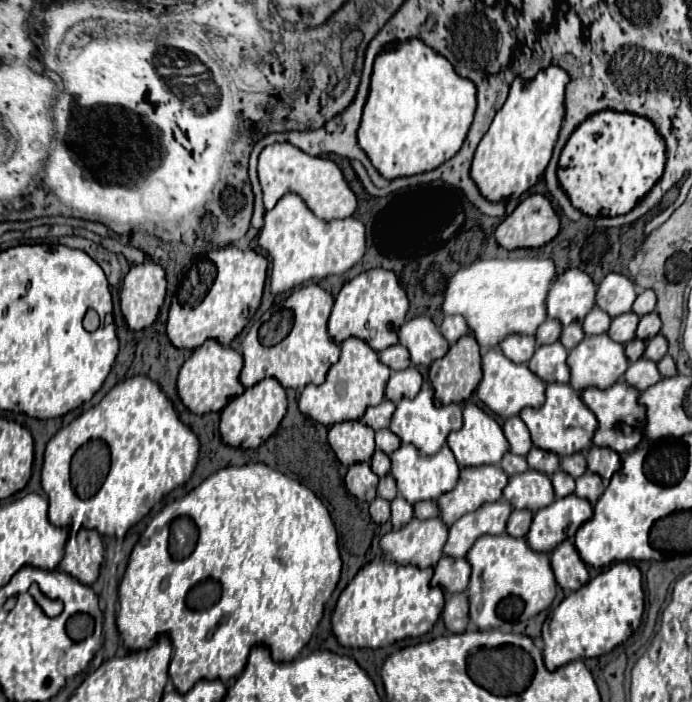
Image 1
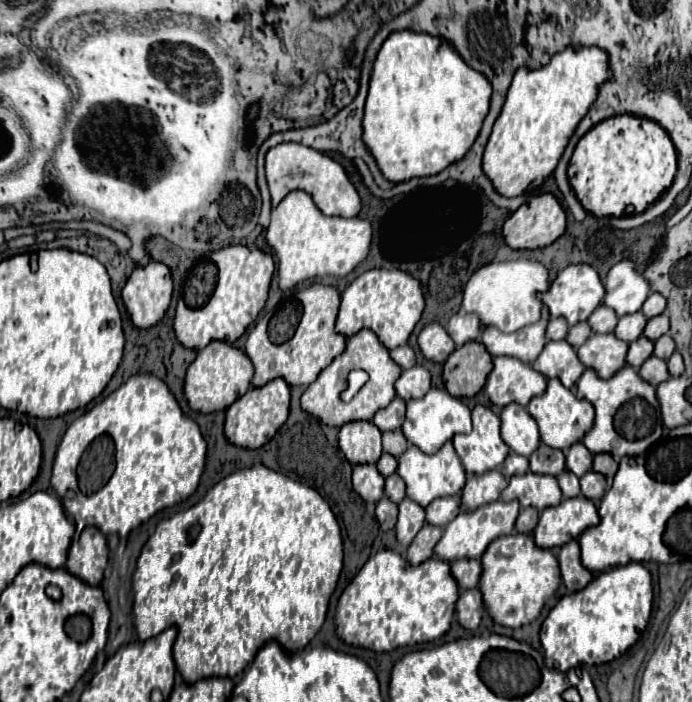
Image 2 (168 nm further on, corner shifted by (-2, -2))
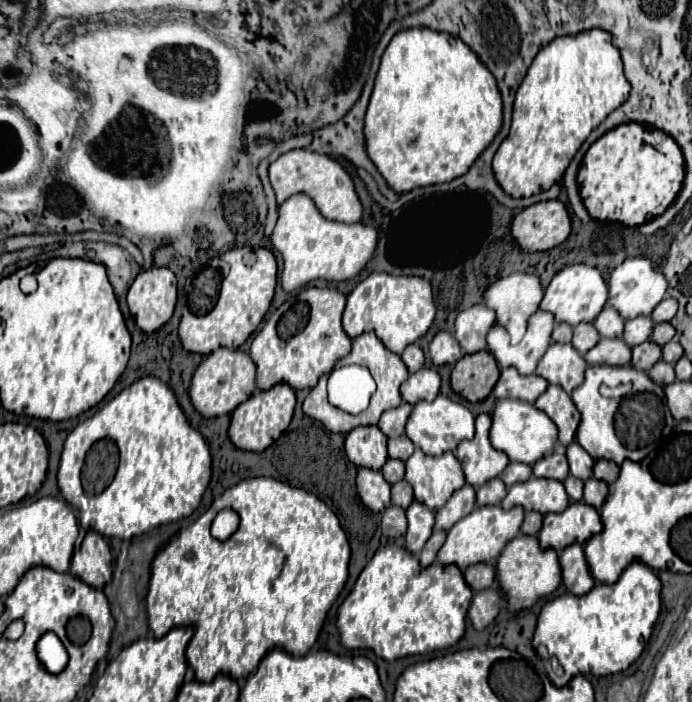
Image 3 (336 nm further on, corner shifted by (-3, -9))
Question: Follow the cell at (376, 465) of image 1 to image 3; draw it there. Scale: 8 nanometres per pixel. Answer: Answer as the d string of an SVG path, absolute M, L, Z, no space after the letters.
M388 460L384 464L384 468L382 468L382 474L384 474L384 478L390 484L396 484L398 480L402 480L404 478L404 472L406 472L406 468L404 468L404 462L402 460Z

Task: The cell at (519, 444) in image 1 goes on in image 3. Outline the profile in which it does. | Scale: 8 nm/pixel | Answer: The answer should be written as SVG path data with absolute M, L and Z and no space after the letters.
M504 398L496 402L496 408L492 412L492 428L490 428L490 442L496 450L504 452L512 462L524 462L534 464L544 454L552 454L558 446L558 428L552 422L552 418L538 410L534 404L524 400L512 400Z

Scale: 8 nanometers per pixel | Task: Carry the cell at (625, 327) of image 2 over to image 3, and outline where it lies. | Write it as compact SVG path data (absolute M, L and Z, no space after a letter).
M636 316L632 320L626 320L626 326L624 326L624 342L628 346L638 346L646 340L650 340L652 336L652 330L654 330L654 322L650 316Z

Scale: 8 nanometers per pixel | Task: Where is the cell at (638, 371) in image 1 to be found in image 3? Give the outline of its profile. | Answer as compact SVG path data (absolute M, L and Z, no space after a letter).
M664 360L656 362L656 366L652 366L652 370L648 374L660 386L668 386L668 384L674 382L674 366L668 364L668 362L664 362Z

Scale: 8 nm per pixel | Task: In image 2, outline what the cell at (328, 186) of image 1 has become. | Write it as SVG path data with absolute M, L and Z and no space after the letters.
M279 143L273 149L269 149L265 157L265 175L267 185L271 191L273 207L279 205L279 201L289 195L291 191L305 191L313 197L315 205L323 215L335 215L335 217L355 217L361 211L361 199L353 187L353 183L347 179L345 169L333 161L331 157L299 145L299 143Z

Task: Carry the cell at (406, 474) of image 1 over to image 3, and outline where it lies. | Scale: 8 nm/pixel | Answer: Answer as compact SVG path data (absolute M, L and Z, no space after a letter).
M420 448L406 460L406 476L404 476L412 488L414 488L414 498L422 504L426 504L432 512L436 512L444 502L466 482L462 466L458 458L452 452L444 452L442 456L428 456Z

